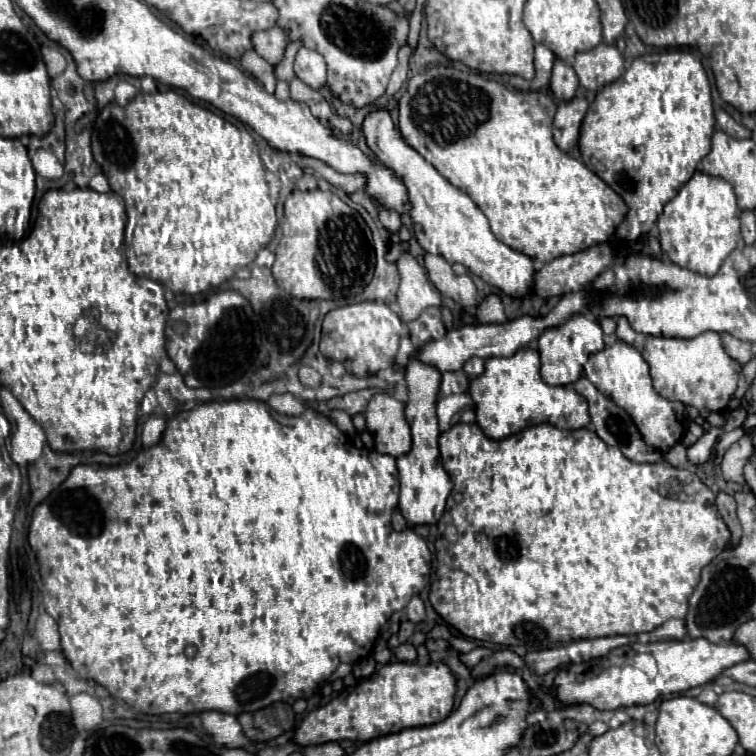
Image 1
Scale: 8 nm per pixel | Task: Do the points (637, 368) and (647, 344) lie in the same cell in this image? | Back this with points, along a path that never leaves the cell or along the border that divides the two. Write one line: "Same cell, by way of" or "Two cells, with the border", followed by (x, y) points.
Two cells, with the border (615, 339), (624, 341), (627, 345), (632, 345), (635, 349), (639, 350), (643, 359), (649, 364), (650, 376), (655, 391), (660, 396), (665, 397)

